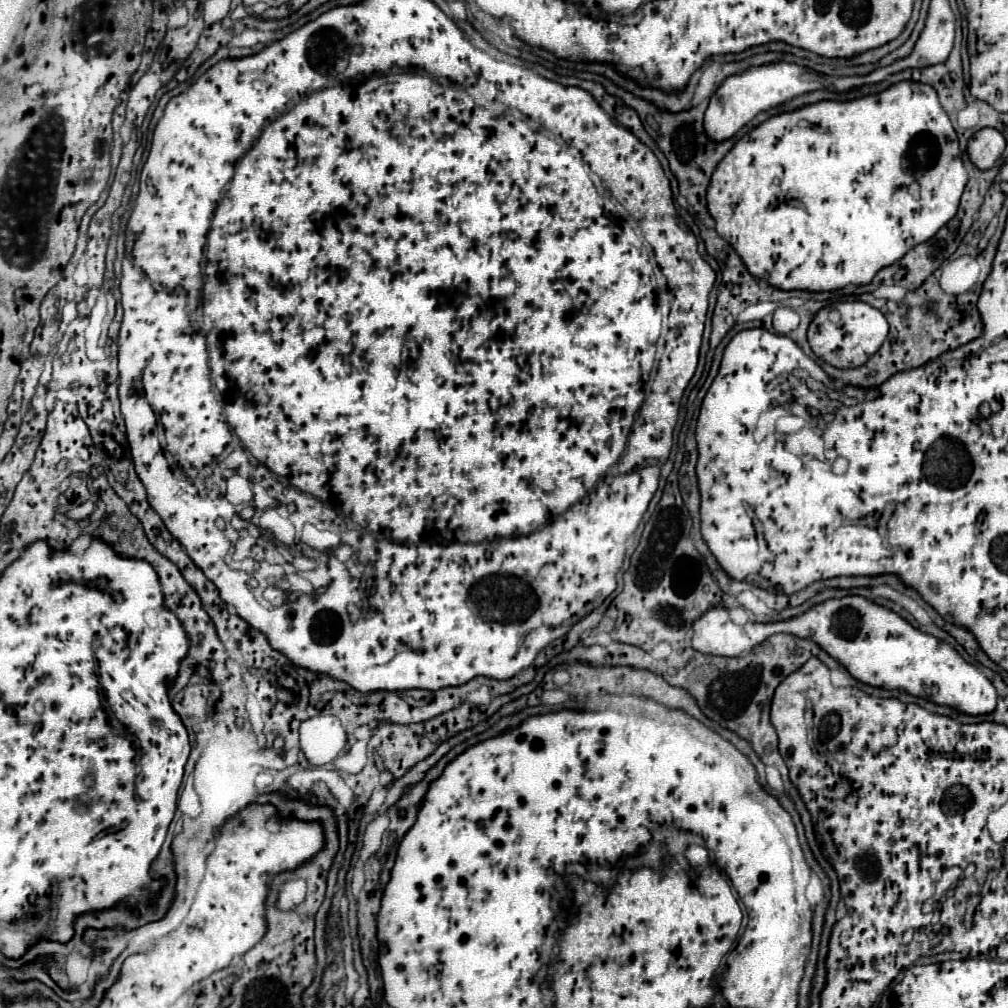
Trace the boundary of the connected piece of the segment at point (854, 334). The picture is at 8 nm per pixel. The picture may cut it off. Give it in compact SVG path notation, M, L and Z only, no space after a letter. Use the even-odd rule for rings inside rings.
M861 301L835 303L821 309L811 321L809 345L813 353L825 363L839 369L851 369L851 367L861 367L873 353L877 353L887 333L889 333L889 323L879 309Z

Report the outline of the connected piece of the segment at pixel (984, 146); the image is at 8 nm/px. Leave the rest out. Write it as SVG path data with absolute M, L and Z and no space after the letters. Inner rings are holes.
M981 129L969 139L969 159L977 169L991 169L1005 151L1005 137L997 129Z

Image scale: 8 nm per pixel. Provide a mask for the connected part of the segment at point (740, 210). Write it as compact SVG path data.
M901 81L887 91L879 95L861 97L855 101L839 103L839 101L819 101L813 105L805 105L803 109L781 113L759 127L741 137L733 149L725 155L725 161L721 161L711 177L709 189L707 189L707 207L711 217L715 219L717 233L737 251L737 255L743 259L745 267L753 277L765 279L771 287L783 289L783 291L837 291L847 285L867 285L875 277L877 271L883 267L893 265L899 261L911 247L931 239L955 213L959 207L961 193L967 183L967 171L961 161L961 149L957 133L947 117L947 113L941 109L941 103L937 101L937 93L933 93L931 85L925 83Z

